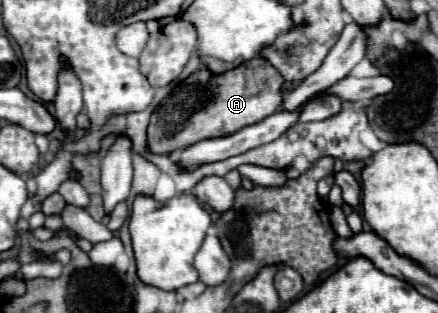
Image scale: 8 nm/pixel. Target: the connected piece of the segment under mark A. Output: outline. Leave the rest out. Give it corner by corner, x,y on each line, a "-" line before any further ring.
255,57
221,75
211,75
207,67
201,67
185,81
179,81
153,111
147,131
149,147
153,153
173,153
203,139
231,135
279,111
285,95
283,75
265,57

